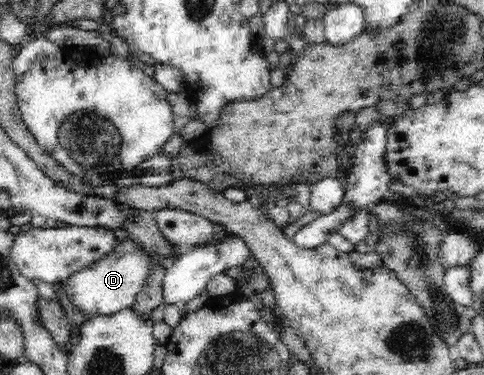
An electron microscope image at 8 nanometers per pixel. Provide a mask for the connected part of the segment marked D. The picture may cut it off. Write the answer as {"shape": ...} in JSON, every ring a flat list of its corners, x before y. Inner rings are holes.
{"shape":[[130,238,116,243,116,249,103,260,96,264,89,265,87,269,69,277,61,283,61,288,65,290,65,295,69,297,75,308,88,316,113,315,125,308,131,308,141,291,145,277,149,275,154,261,143,248,136,247,135,242]]}

